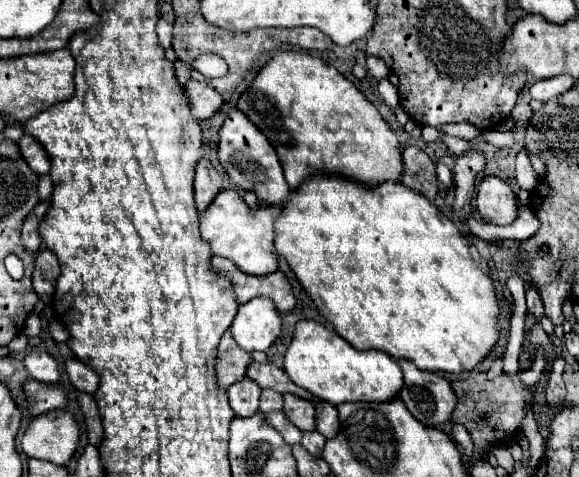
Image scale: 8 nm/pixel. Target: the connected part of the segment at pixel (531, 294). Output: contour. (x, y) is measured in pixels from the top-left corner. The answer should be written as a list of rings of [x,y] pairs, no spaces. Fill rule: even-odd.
[[[529,289],[527,291],[527,309],[537,319],[543,319],[543,303],[541,303],[541,297],[539,297],[537,289]]]

